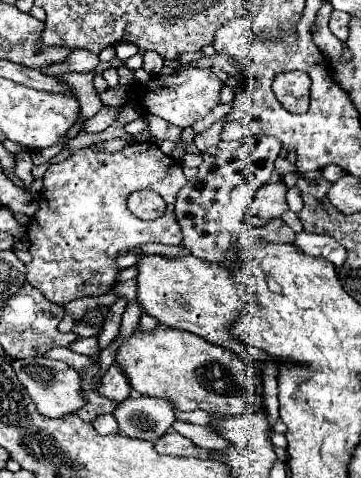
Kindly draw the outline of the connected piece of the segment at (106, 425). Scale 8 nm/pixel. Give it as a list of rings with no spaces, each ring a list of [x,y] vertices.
[[[113,414],[99,416],[97,420],[93,420],[93,426],[97,428],[99,434],[113,434],[113,432],[119,432],[119,426],[117,426],[117,420],[113,418]]]

